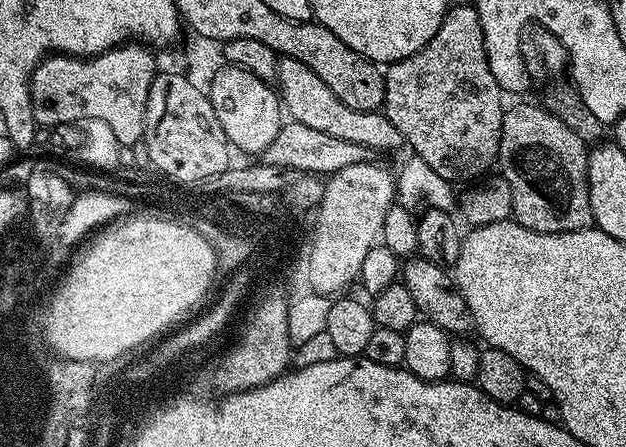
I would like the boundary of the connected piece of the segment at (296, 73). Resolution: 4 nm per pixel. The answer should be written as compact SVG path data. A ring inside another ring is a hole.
M282 57L278 63L278 94L287 116L306 127L324 131L326 135L336 139L345 139L352 143L360 143L375 151L386 149L392 151L403 146L403 139L396 127L392 126L385 112L356 111L347 104L340 103L329 90L328 85L310 67L291 57Z

